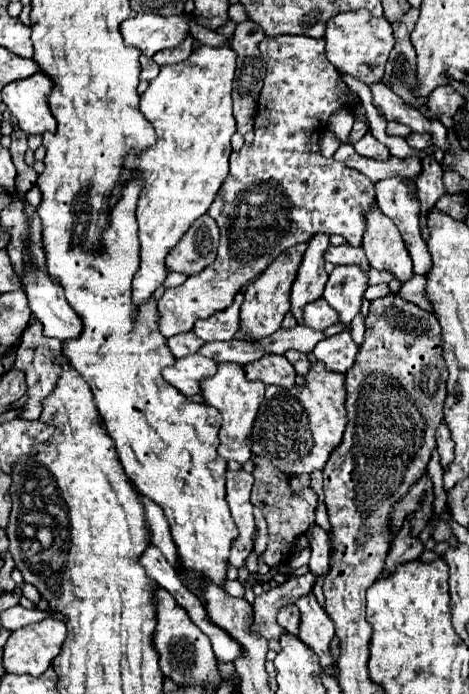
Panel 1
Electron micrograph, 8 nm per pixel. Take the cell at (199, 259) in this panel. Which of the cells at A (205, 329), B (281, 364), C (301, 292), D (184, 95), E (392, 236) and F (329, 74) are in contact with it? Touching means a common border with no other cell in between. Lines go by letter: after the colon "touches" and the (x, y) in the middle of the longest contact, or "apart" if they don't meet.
A: apart
B: apart
C: apart
D: touches (180, 239)
E: apart
F: touches (217, 247)

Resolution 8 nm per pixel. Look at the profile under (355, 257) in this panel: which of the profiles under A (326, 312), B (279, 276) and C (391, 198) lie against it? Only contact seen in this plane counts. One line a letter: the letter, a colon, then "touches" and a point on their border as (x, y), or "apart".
A: apart
B: apart
C: apart

